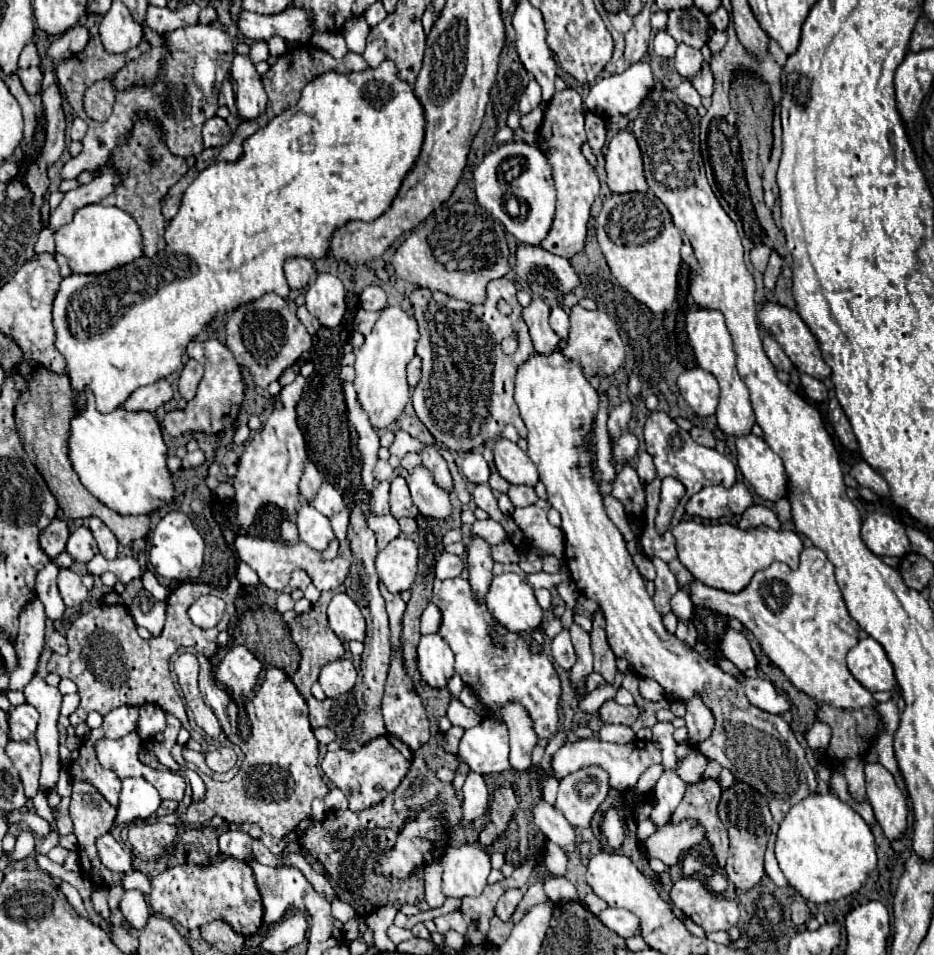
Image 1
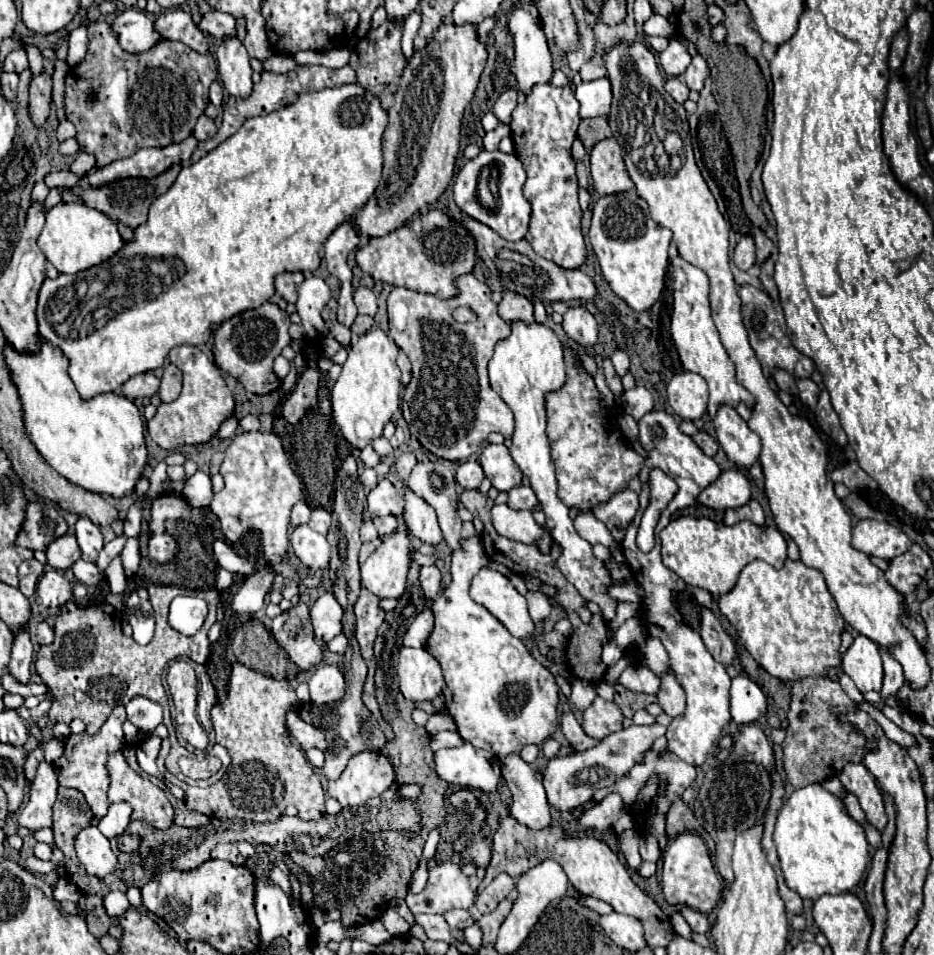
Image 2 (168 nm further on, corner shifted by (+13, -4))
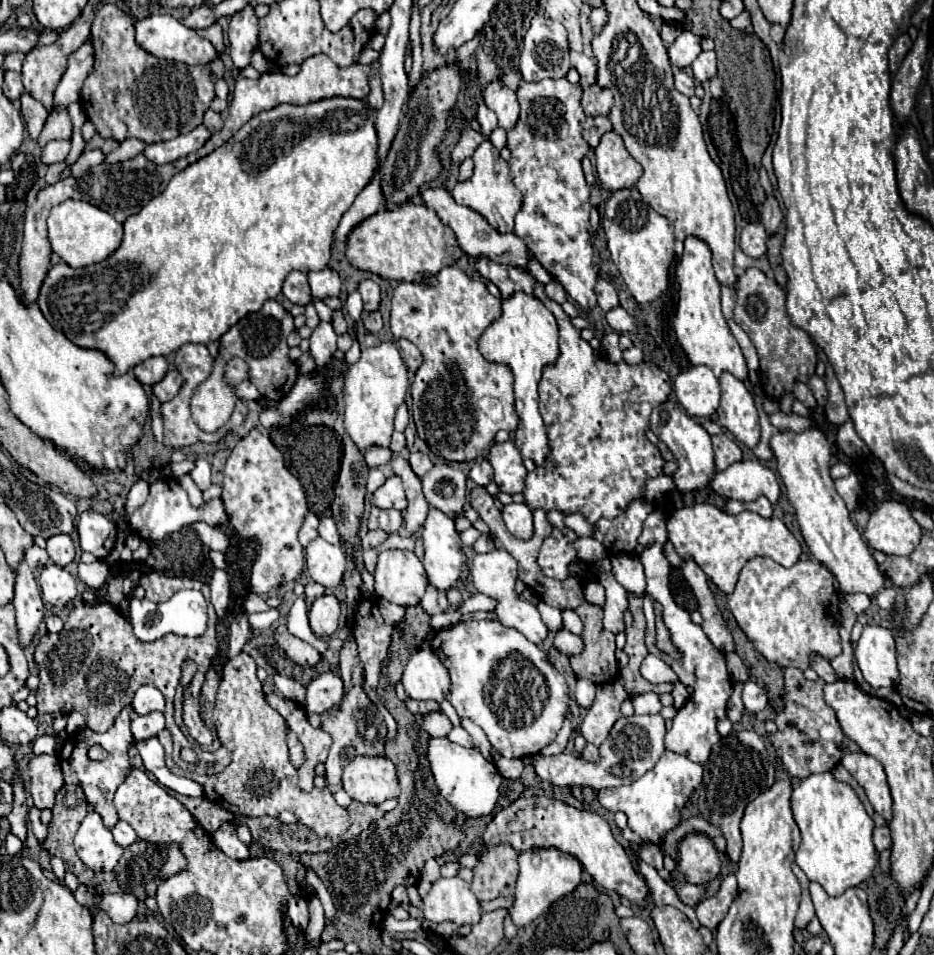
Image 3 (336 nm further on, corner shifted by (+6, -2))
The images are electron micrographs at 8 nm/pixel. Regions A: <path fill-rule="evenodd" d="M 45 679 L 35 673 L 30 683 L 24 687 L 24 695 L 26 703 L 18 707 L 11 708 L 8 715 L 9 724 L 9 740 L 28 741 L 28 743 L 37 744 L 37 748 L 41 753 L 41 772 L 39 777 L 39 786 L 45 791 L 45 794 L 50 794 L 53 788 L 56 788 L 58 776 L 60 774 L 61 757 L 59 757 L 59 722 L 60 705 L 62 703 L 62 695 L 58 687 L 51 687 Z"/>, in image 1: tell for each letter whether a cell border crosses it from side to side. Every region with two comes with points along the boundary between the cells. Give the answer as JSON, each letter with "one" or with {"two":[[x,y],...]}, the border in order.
{"A":{"two":[[26,703],[28,702],[38,714],[34,733],[35,741]]}}

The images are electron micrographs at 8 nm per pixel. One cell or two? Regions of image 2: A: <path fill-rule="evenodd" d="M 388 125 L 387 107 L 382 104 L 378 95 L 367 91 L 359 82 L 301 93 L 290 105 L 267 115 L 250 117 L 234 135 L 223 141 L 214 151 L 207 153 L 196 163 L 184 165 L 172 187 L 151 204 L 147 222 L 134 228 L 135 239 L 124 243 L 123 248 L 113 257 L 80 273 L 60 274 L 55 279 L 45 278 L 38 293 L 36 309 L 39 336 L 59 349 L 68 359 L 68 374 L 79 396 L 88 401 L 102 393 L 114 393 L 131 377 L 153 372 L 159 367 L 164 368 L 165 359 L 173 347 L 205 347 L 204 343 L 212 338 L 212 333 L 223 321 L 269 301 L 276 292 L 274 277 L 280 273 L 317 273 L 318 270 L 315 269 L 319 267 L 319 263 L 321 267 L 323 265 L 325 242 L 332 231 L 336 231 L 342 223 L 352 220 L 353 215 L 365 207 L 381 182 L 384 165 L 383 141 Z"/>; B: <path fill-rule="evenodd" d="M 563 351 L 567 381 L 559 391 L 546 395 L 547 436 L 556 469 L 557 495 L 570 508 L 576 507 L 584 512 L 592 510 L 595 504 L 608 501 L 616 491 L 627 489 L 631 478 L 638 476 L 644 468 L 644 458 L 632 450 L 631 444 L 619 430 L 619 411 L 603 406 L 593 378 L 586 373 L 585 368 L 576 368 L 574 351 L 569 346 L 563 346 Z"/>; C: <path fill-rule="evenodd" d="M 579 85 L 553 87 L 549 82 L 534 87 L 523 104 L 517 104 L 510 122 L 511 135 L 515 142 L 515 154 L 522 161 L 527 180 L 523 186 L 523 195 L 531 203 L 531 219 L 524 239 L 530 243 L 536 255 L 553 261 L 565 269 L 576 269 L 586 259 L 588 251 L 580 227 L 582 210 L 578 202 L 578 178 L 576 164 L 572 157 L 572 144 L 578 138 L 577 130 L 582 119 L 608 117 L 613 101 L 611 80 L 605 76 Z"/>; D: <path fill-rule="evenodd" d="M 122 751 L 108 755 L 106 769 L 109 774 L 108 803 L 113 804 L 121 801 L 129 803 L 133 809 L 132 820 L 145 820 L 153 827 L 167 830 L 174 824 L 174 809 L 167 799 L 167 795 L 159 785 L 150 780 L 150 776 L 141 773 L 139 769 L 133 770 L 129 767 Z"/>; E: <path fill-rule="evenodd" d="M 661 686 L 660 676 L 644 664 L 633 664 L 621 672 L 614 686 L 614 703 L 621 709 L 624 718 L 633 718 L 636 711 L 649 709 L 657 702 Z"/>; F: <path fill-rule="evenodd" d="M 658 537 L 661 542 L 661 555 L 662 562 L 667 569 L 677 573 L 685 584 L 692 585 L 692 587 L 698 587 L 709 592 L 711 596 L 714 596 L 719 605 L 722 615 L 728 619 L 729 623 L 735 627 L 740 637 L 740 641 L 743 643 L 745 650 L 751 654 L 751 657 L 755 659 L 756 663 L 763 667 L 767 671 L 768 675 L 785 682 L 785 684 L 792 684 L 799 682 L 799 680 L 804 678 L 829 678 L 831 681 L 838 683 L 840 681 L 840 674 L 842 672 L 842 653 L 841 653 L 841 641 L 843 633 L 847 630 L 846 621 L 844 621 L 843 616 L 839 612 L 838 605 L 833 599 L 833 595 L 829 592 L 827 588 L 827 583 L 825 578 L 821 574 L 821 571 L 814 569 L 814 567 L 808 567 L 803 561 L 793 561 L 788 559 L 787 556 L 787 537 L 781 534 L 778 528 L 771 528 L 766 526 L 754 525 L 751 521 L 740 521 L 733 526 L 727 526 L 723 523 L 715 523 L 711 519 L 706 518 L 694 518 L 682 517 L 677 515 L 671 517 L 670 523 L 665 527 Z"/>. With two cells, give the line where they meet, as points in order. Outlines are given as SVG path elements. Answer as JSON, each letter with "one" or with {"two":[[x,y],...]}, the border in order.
{"A":"one","B":"one","C":{"two":[[574,86],[573,94],[579,105],[578,116],[581,119]]},"D":"one","E":{"two":[[617,684],[634,692],[654,694],[656,696]]},"F":{"two":[[787,557],[778,569],[764,560],[751,560],[740,571],[736,583],[716,598]]}}

